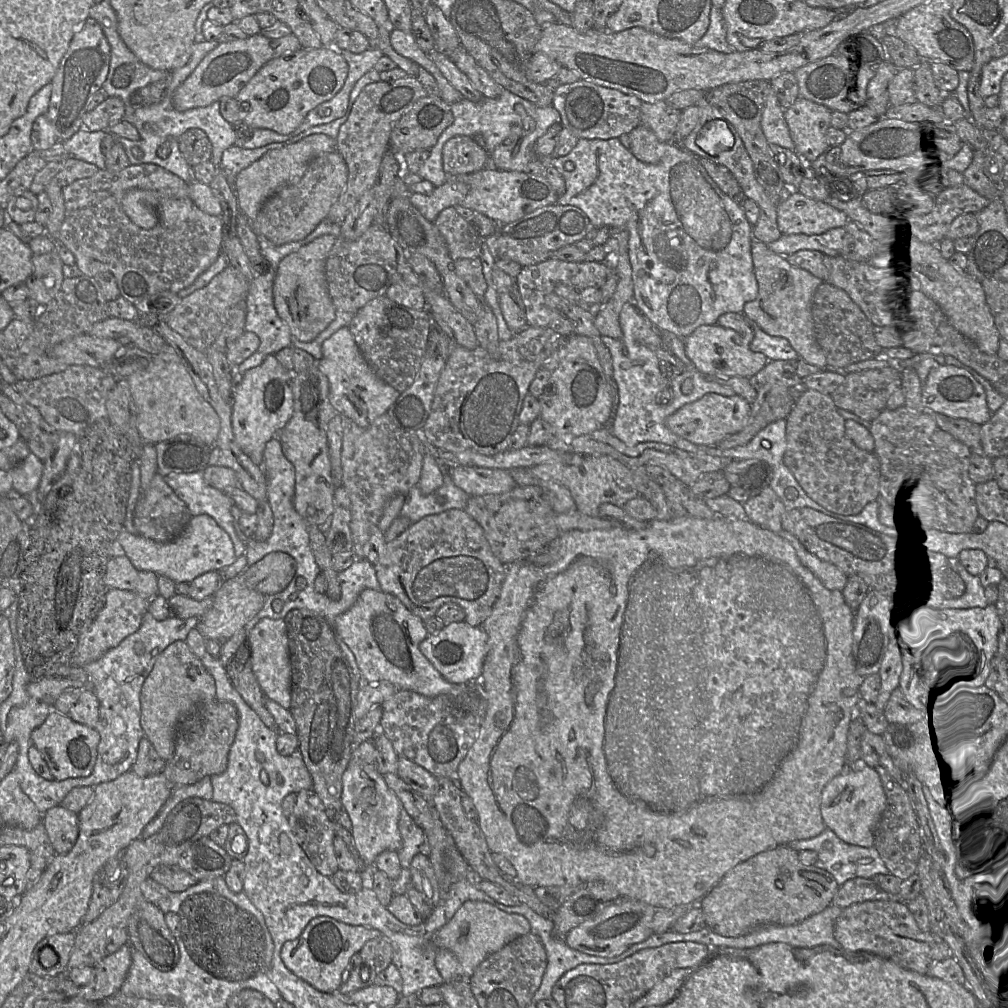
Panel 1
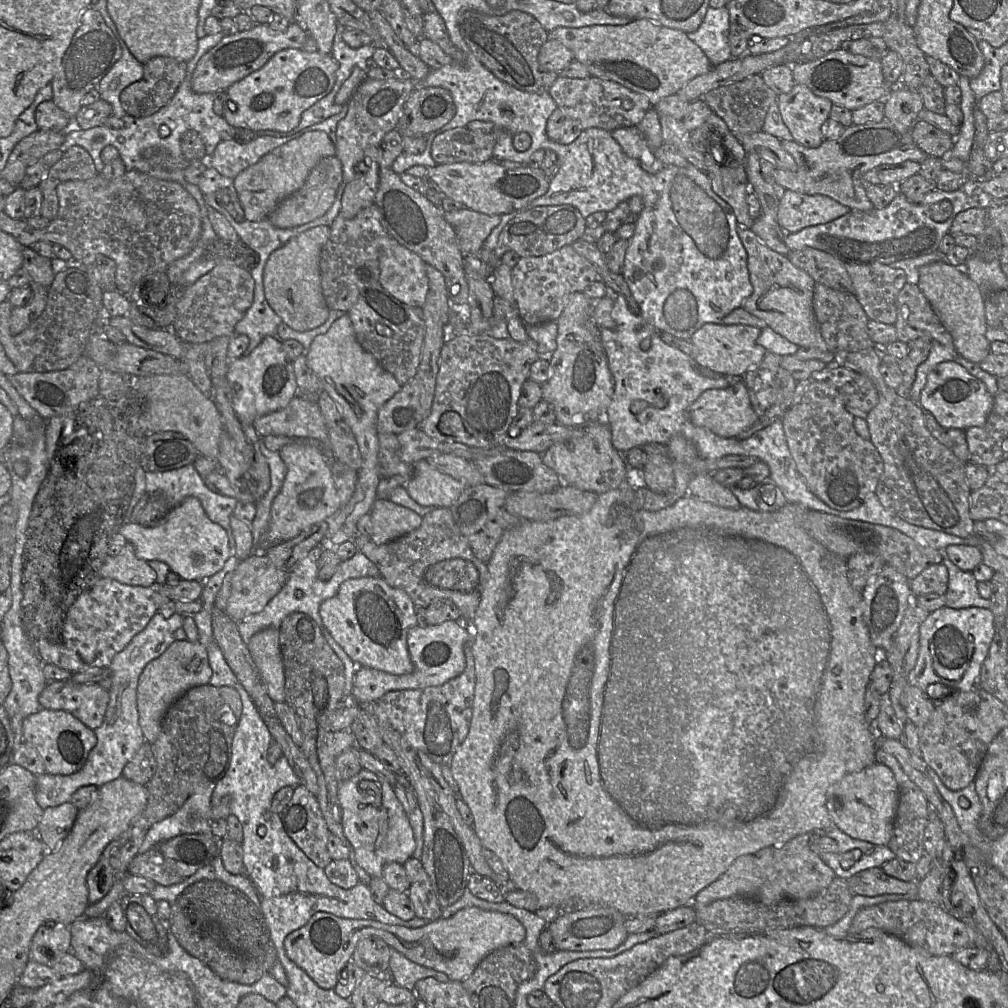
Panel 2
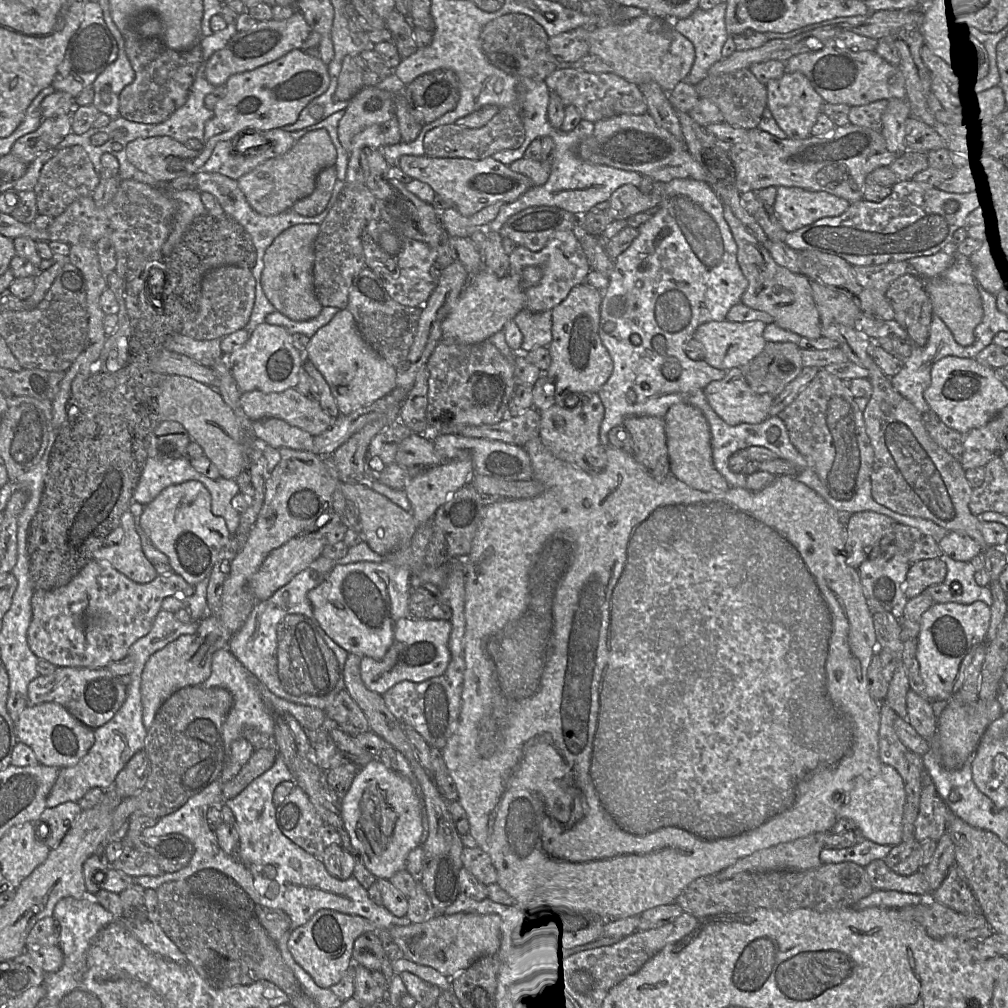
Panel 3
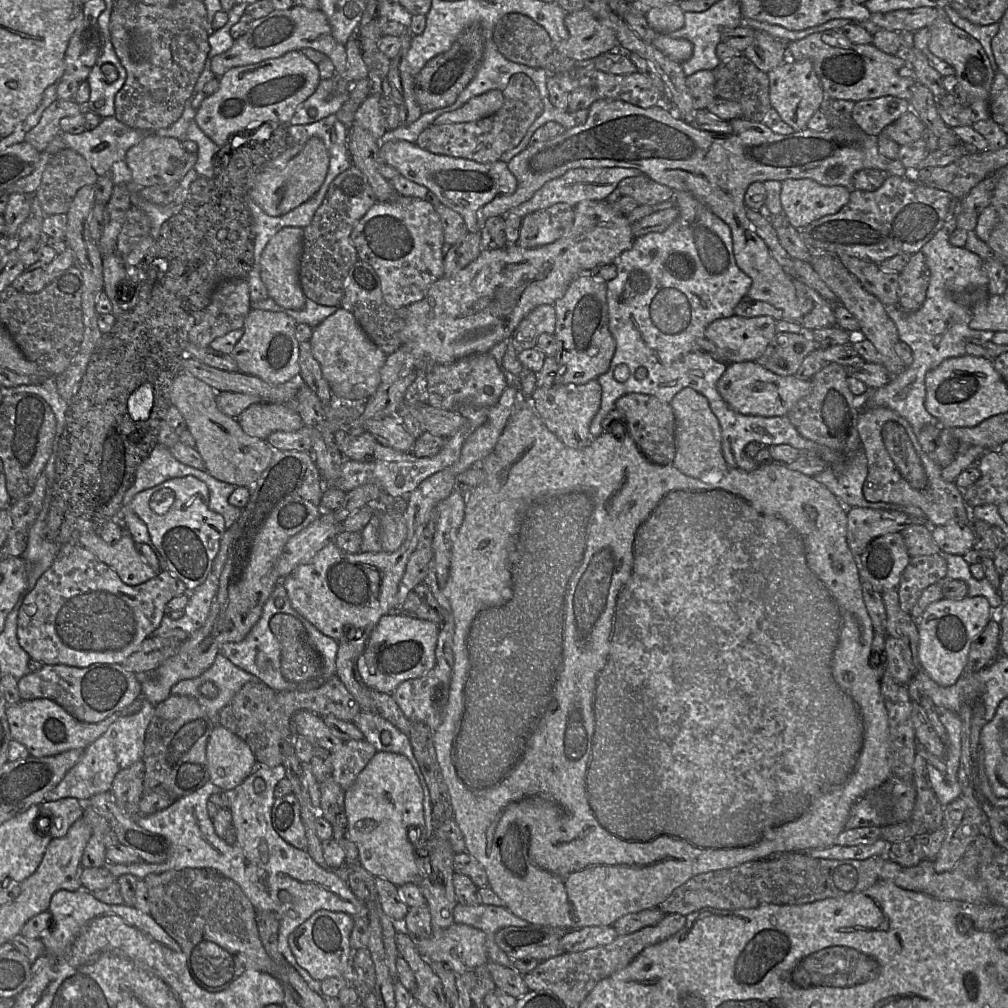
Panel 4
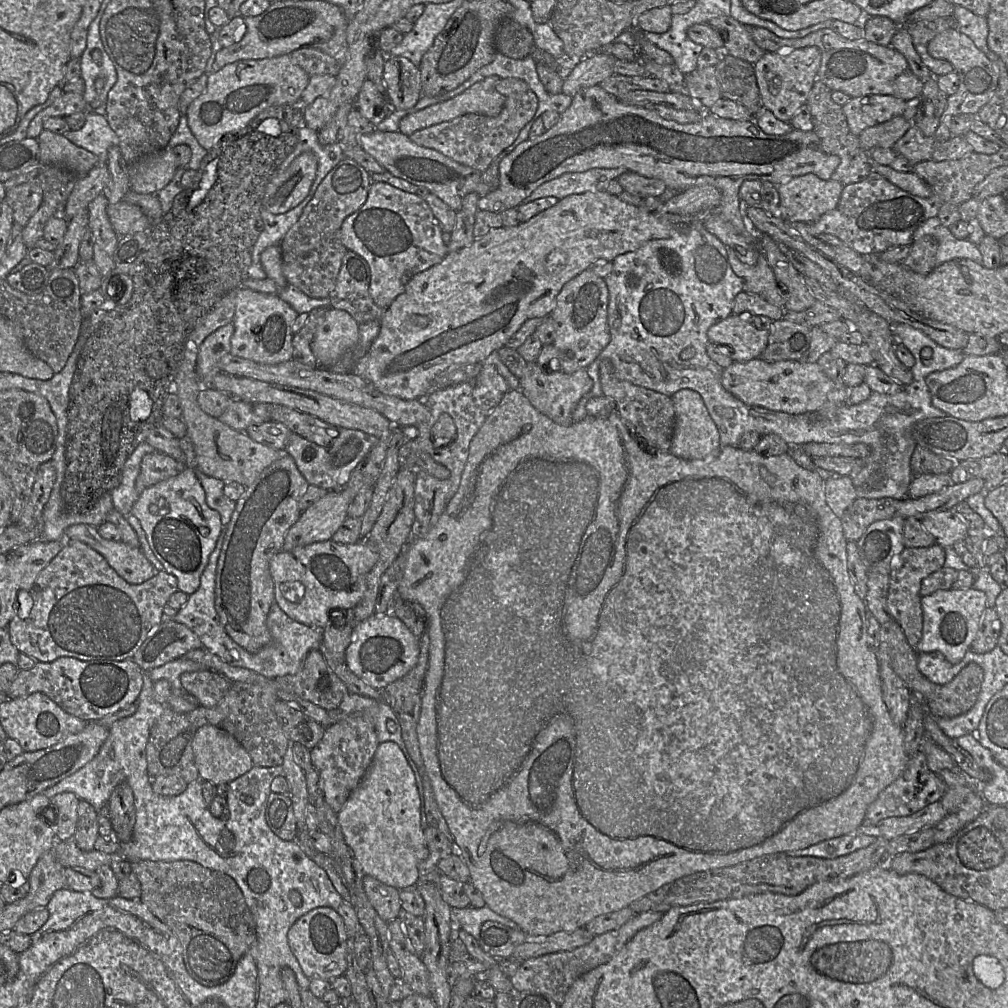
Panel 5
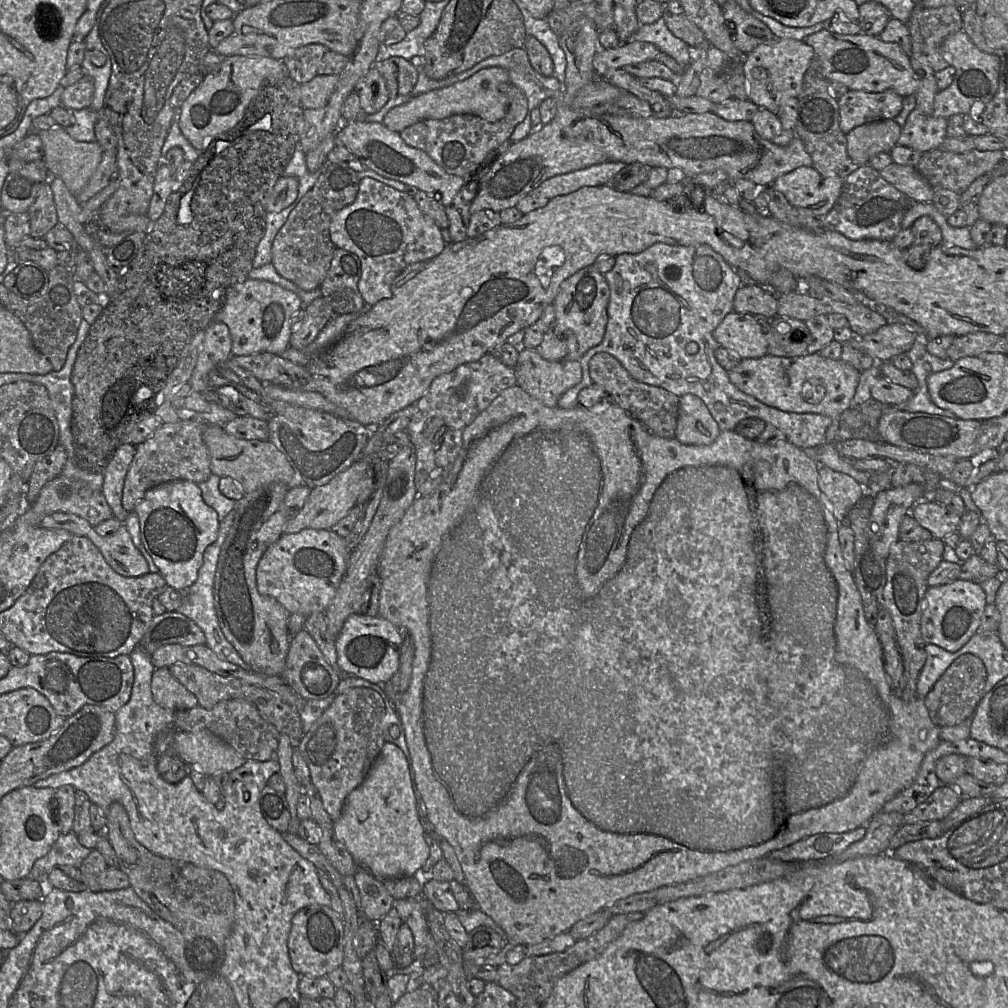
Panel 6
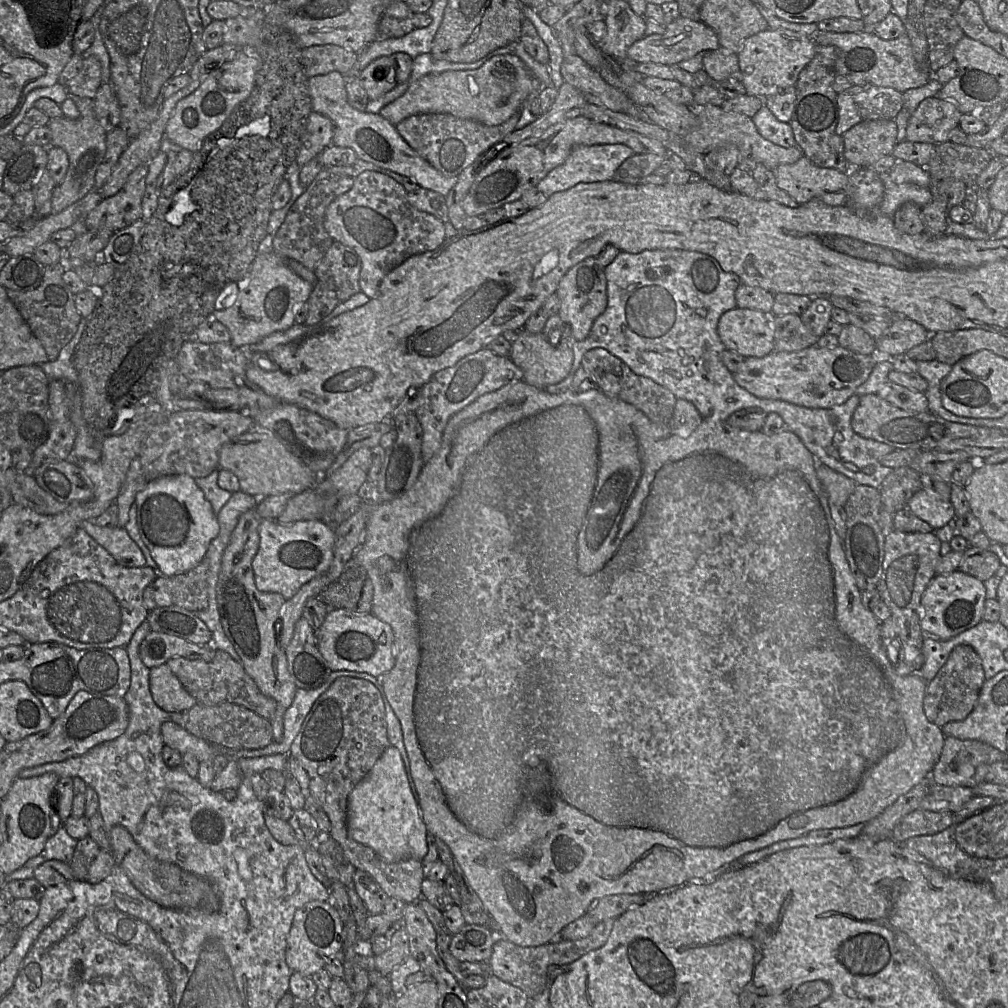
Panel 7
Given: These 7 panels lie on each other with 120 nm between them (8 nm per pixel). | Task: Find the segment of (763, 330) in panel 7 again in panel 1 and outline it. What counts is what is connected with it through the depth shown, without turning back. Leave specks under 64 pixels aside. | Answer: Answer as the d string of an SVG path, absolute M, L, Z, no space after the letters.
M701 325L684 339L686 356L695 368L704 376L750 378L767 364L768 359L762 353L750 350L754 331L750 325L741 330L714 325Z

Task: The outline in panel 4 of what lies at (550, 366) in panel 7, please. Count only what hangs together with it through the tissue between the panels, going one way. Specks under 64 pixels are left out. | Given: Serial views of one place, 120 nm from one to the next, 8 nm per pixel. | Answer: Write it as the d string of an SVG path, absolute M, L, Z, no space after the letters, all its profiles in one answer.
M591 380L582 385L566 384L552 387L536 387L530 397L534 411L545 426L554 433L567 447L579 449L593 438L590 425L600 409L601 387L598 380Z

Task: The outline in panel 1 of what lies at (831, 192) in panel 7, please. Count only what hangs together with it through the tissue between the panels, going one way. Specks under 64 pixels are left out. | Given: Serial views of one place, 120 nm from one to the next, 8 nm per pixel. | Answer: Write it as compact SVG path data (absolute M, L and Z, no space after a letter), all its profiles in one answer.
M800 192L792 193L777 204L777 225L784 235L823 234L830 229L845 226L849 221L845 212Z

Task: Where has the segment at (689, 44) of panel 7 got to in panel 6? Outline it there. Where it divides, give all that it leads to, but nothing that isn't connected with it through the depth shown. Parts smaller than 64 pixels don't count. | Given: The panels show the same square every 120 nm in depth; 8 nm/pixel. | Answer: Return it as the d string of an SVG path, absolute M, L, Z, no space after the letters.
M627 41L616 48L598 48L593 57L593 69L602 77L608 69L620 69L630 64L653 61L660 50L648 42Z

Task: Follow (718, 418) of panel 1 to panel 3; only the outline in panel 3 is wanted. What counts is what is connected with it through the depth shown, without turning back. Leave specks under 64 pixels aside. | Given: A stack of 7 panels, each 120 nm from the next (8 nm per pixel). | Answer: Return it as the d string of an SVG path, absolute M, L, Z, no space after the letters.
M733 368L722 380L711 382L704 394L713 411L730 426L765 421L775 400L770 395L755 393L740 368Z

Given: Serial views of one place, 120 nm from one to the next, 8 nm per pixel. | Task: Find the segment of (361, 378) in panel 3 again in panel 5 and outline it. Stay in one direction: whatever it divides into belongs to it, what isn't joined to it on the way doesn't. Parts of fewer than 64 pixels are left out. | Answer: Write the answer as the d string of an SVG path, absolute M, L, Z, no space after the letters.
M329 308L316 328L312 351L319 368L330 369L359 339L359 323L339 309Z

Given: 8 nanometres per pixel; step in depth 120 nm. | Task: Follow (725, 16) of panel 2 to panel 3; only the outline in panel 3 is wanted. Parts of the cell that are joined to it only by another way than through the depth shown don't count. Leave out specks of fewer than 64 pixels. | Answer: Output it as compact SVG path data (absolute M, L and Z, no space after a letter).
M727 2L720 3L709 10L697 9L690 16L674 21L674 28L689 39L695 48L695 60L686 81L696 85L708 75L709 68L722 59L722 48L727 40L725 15Z

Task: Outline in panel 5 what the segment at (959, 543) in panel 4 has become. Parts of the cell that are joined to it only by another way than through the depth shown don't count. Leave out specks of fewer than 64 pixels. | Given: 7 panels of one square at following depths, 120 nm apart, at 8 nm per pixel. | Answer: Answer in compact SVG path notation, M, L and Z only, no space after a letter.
M954 508L942 512L926 512L921 524L943 548L964 541L969 531L967 521Z

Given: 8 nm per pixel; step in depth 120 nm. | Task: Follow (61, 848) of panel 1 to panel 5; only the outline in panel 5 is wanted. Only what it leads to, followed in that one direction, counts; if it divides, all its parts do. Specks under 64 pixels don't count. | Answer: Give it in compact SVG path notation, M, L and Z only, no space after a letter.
M63 792L52 797L51 805L46 808L47 812L40 814L40 818L54 829L56 841L73 840L79 801L80 799L74 793Z

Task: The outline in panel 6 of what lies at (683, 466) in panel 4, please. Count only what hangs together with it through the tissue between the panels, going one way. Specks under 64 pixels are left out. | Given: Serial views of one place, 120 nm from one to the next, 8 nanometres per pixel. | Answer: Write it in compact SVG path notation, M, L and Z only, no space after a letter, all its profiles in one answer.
M693 394L679 397L674 438L685 445L709 445L720 433L704 402Z

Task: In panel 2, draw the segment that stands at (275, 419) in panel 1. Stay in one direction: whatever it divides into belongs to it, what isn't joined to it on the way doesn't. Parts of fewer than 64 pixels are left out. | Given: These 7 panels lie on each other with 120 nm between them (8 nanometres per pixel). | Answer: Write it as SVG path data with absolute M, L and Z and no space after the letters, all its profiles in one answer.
M266 336L249 355L229 360L227 380L232 389L232 408L241 424L253 425L256 418L285 408L298 390L293 361L283 348L283 340L272 336Z

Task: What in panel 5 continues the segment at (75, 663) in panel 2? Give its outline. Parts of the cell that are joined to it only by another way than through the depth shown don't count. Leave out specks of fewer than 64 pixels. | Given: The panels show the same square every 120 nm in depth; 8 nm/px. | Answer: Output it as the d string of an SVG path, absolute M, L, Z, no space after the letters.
M65 538L61 550L40 571L29 591L19 592L7 629L19 652L38 662L52 662L59 657L83 661L132 659L146 637L161 623L163 609L177 590L176 577L164 570L156 571L143 583L130 584L96 550L79 540Z

